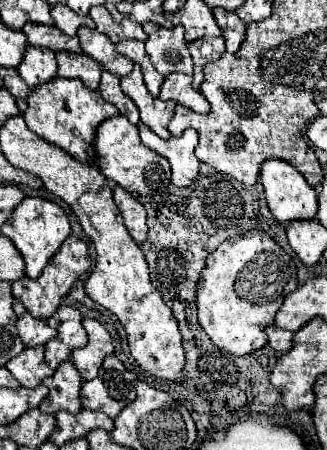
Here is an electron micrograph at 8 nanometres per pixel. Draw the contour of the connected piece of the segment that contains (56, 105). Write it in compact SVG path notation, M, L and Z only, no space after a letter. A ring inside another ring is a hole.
M54 78L52 82L46 82L46 84L30 90L28 110L24 114L26 114L28 128L32 132L36 132L40 138L44 138L50 144L60 146L72 158L96 166L98 156L92 146L92 142L96 138L96 128L106 118L116 116L118 108L112 106L110 102L106 102L98 92L88 90L80 80Z

